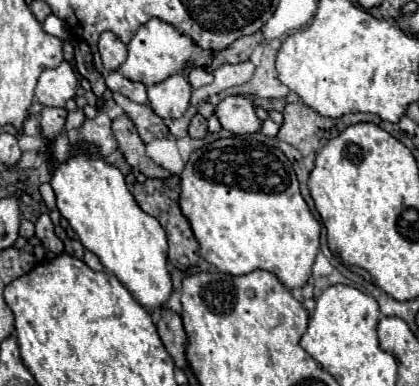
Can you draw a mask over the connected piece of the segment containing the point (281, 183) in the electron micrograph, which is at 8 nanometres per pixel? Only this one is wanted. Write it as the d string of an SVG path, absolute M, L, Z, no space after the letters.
M227 137L207 143L191 155L181 173L179 205L199 241L201 257L219 271L229 275L245 275L255 269L265 269L287 289L303 287L307 283L315 255L319 253L321 225L301 197L297 175L281 149L273 145L269 149L265 143L249 137Z

